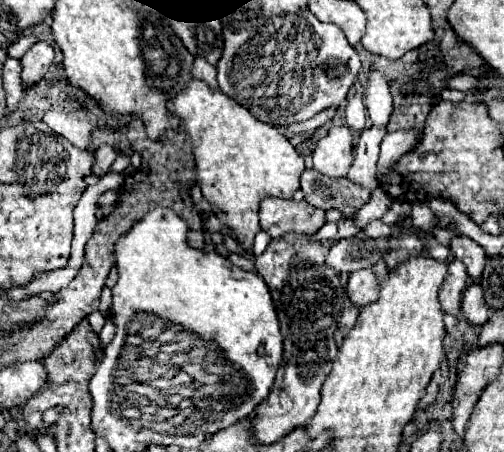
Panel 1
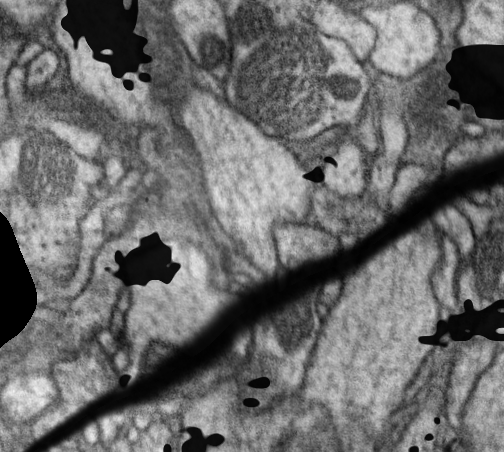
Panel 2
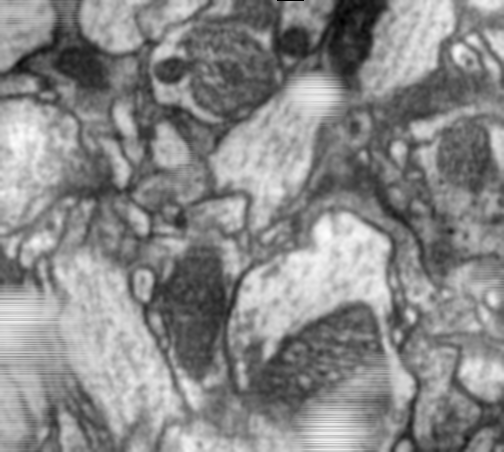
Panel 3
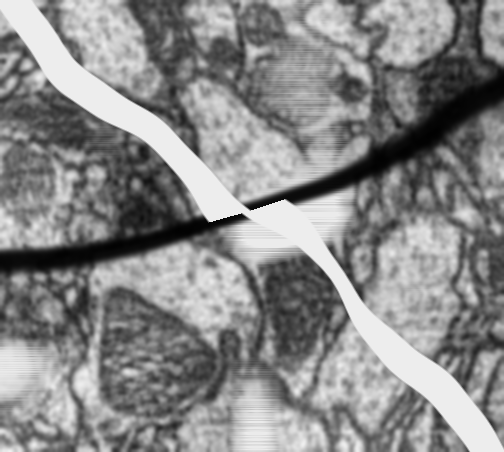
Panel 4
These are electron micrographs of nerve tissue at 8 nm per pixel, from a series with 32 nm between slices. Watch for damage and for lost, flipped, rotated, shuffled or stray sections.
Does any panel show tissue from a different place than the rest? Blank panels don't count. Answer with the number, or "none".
none

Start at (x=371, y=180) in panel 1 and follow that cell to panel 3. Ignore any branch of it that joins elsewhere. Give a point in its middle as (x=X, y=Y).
(x=136, y=155)

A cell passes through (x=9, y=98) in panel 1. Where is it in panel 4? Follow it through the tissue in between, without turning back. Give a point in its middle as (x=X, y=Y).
(x=10, y=84)

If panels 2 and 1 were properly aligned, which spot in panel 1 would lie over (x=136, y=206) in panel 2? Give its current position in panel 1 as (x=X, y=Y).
(x=125, y=185)

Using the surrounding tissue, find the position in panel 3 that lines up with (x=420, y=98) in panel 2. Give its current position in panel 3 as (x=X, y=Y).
(x=96, y=74)

